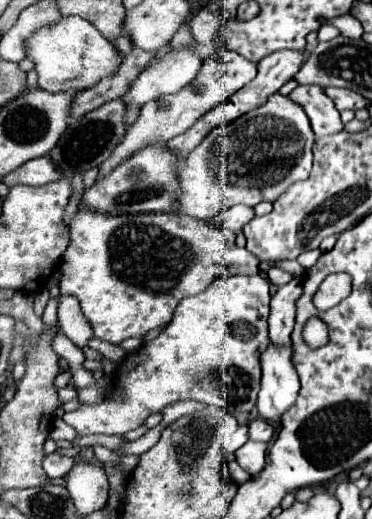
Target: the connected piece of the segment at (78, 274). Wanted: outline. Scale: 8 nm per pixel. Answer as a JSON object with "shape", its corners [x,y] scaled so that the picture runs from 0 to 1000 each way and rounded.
{"shape":[[[220,397],[188,424],[188,474],[167,493],[161,516],[172,528],[161,563],[210,574],[253,647],[296,663],[323,663],[339,651],[387,647],[419,628],[446,628],[478,582],[538,566],[581,532],[694,528],[694,501],[661,478],[629,470],[629,447],[554,424],[522,424],[478,408],[290,416]]]}

